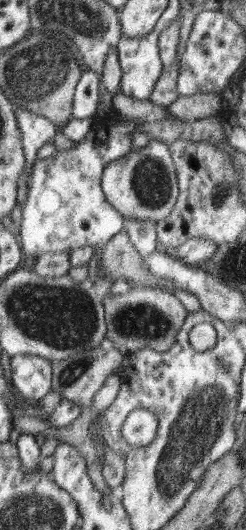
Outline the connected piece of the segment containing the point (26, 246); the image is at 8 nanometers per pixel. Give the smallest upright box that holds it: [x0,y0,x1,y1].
[21,111,140,256]

